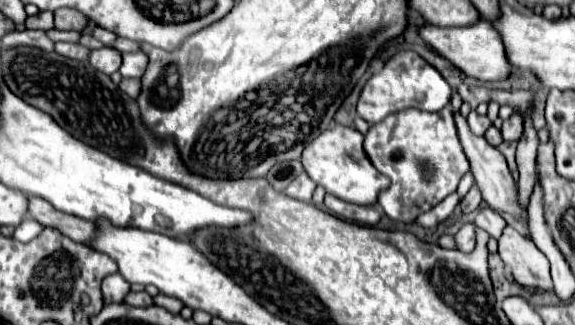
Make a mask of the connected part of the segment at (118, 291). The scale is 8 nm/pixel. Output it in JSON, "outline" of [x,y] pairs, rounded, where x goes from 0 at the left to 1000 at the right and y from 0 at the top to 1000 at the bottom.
{"outline":[[[191,843],[177,862],[177,905],[181,929],[212,929],[216,911],[223,905],[226,874],[212,855],[212,843]]]}

